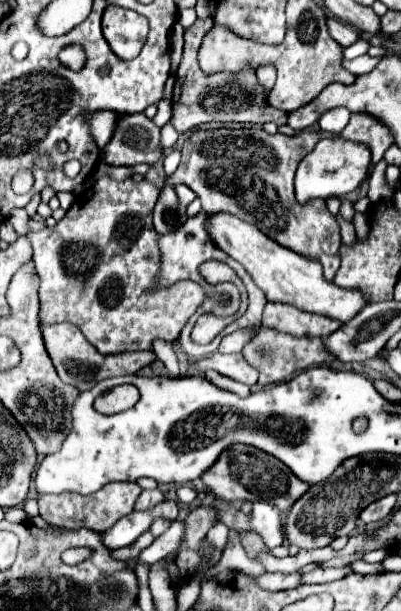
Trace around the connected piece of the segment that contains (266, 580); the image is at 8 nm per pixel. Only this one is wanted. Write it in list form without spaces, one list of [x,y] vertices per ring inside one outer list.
[[[264,573],[258,577],[258,585],[262,589],[270,591],[282,591],[282,589],[294,589],[302,585],[302,573],[294,575],[282,575],[282,573]]]

